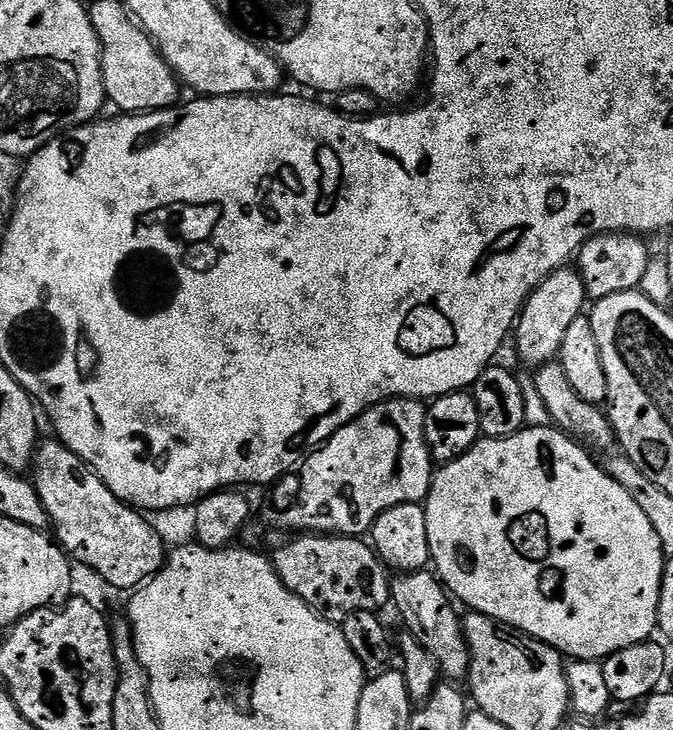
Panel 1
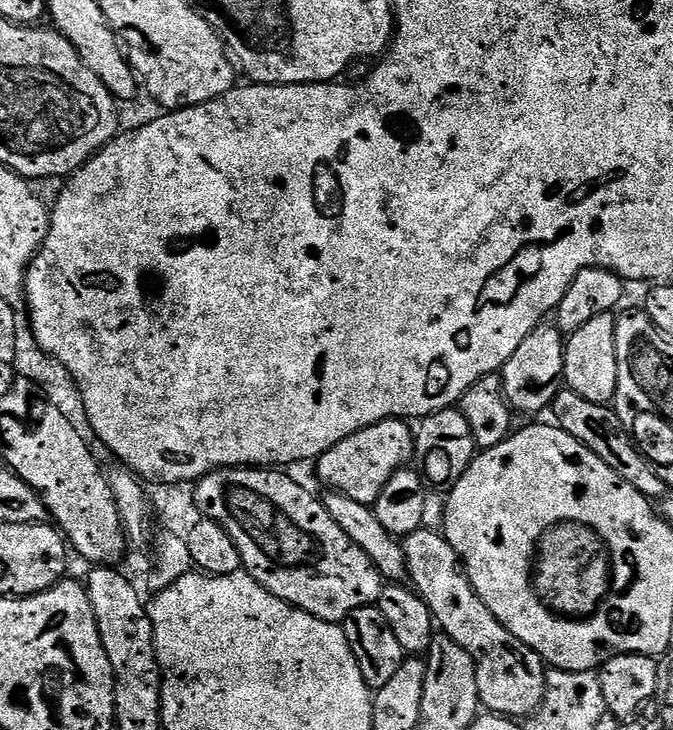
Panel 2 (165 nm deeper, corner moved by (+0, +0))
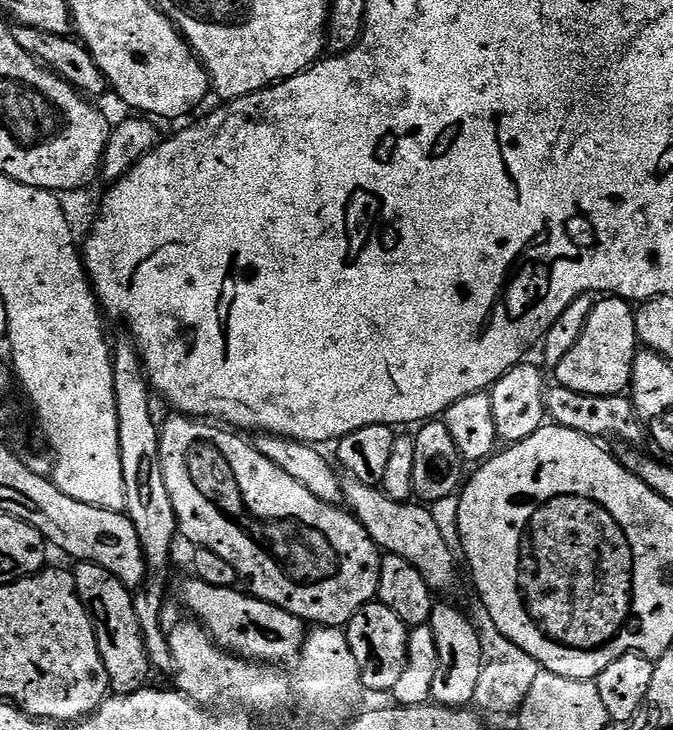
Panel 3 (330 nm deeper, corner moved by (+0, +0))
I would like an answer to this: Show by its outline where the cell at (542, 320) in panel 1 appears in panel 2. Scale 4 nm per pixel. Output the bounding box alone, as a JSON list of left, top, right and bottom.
[502,322,566,413]

